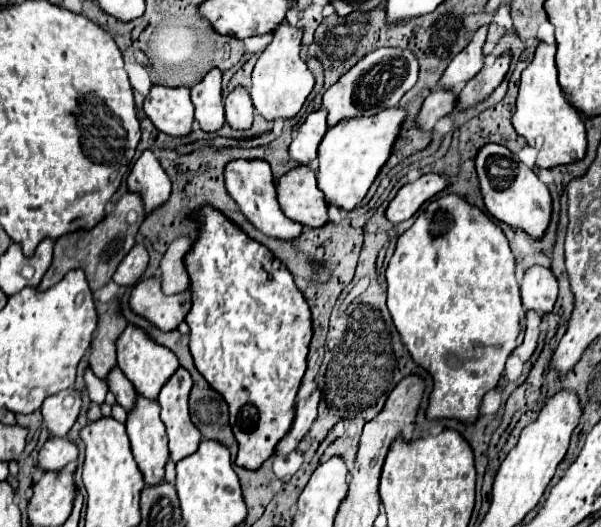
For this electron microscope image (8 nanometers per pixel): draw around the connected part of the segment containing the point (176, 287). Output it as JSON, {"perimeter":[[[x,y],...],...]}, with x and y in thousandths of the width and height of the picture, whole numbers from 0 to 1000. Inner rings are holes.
{"perimeter":[[[296,450],[293,457],[286,457],[286,465],[280,469],[280,476],[273,480],[270,495],[266,495],[266,533],[270,533],[270,552],[276,560],[290,560],[290,556],[303,556],[313,548],[313,518],[306,510],[306,480],[313,480],[313,472],[319,469],[323,450]]]}

